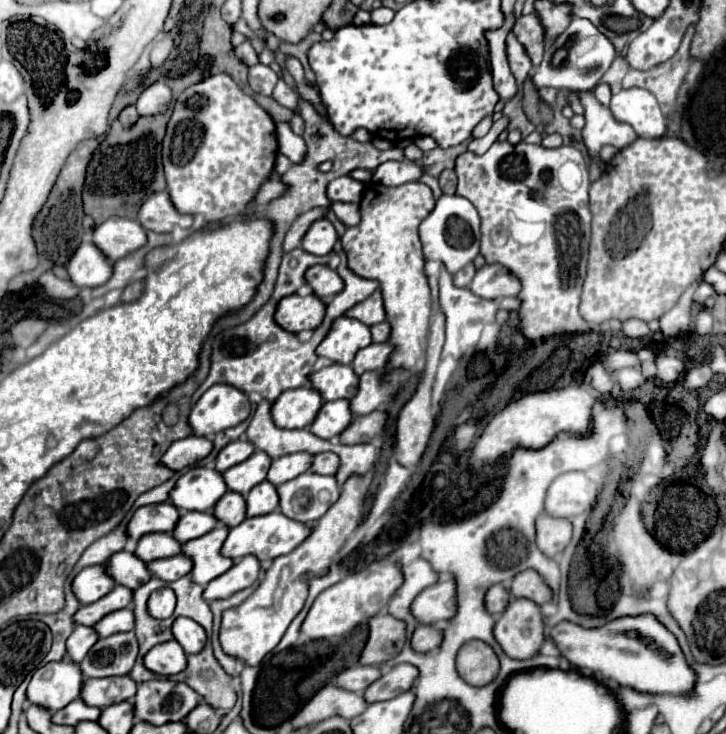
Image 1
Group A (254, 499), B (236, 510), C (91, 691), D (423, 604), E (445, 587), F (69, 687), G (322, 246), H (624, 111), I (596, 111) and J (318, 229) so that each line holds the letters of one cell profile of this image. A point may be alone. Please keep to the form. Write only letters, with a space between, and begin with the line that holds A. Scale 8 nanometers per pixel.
A
B
C
D E
F
G J
H
I

